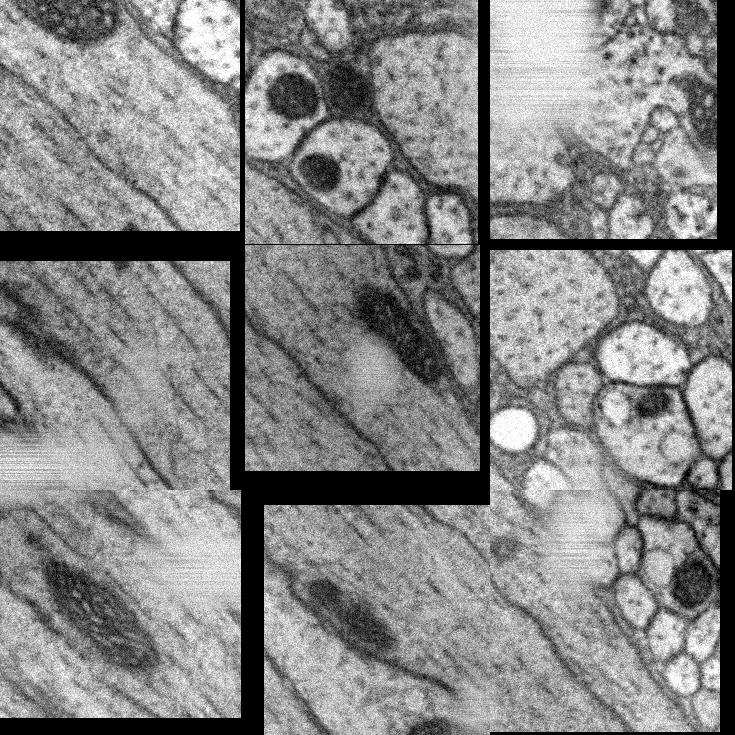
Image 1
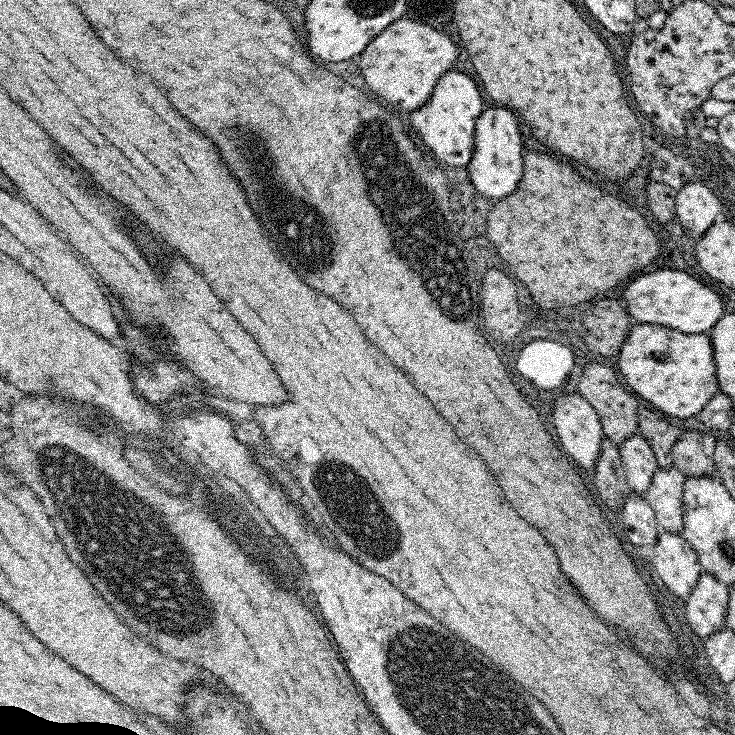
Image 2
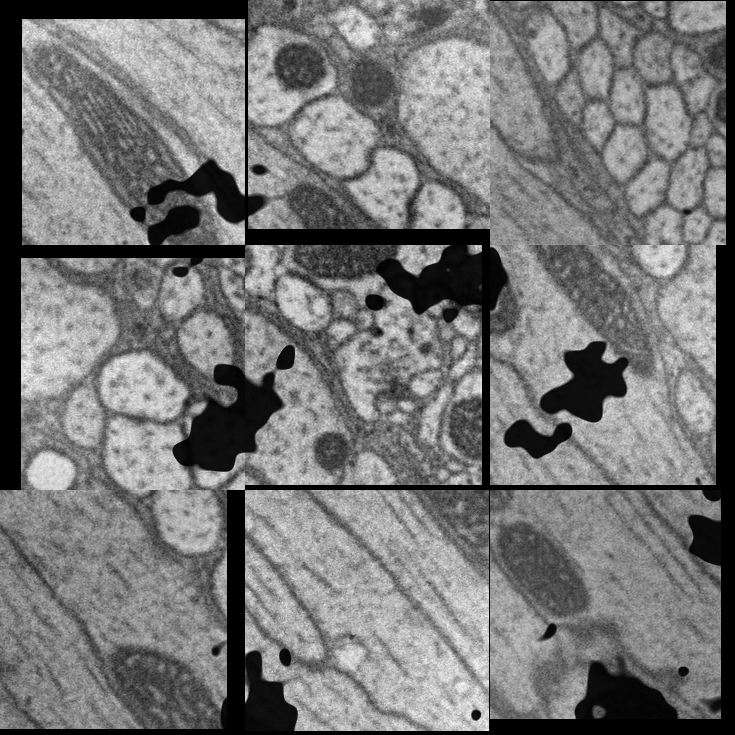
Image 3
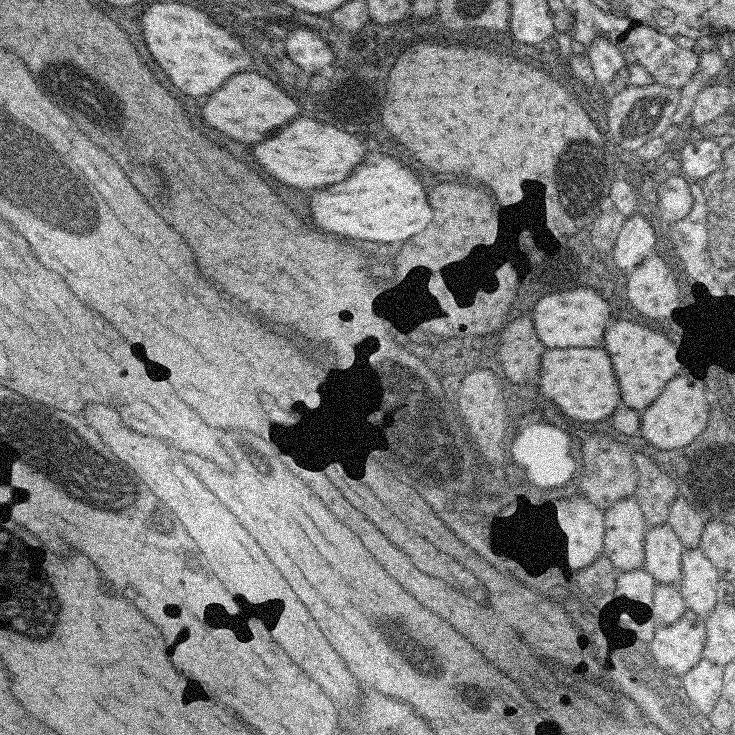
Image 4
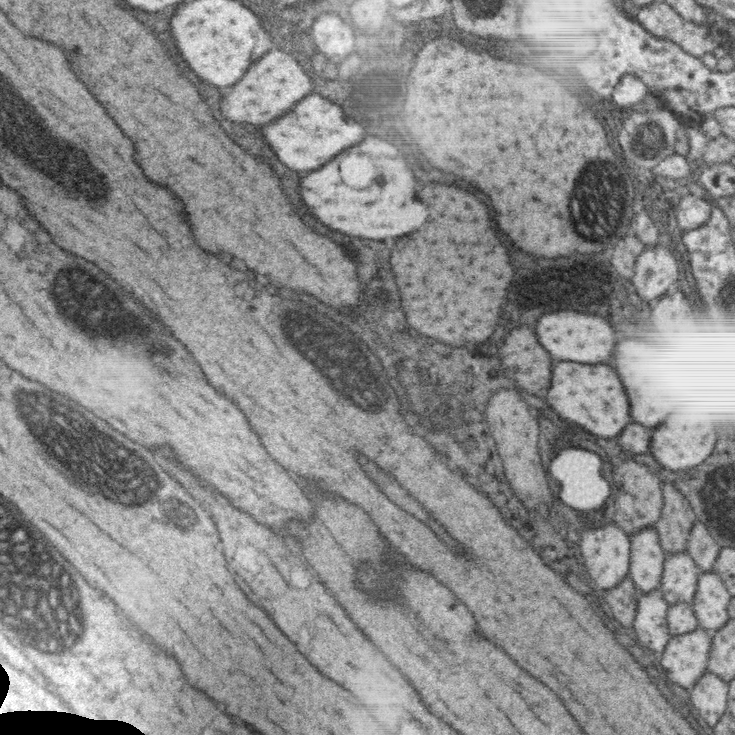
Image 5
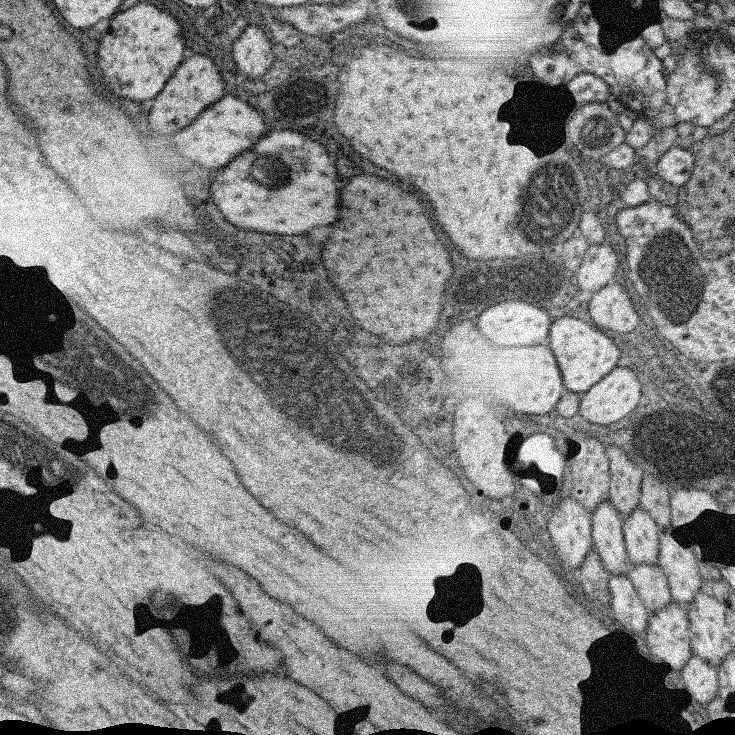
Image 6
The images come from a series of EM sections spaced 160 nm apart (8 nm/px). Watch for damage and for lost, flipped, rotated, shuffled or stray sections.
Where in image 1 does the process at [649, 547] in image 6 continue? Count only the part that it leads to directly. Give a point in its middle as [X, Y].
[628, 545]

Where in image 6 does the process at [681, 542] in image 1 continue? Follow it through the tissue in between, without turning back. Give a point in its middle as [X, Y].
[682, 569]

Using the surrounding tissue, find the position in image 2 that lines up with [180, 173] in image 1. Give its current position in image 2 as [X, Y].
[239, 93]

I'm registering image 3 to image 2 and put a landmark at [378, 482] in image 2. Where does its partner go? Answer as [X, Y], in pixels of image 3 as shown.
[564, 545]

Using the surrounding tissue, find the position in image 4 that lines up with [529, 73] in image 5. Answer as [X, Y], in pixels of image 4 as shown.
[518, 77]

